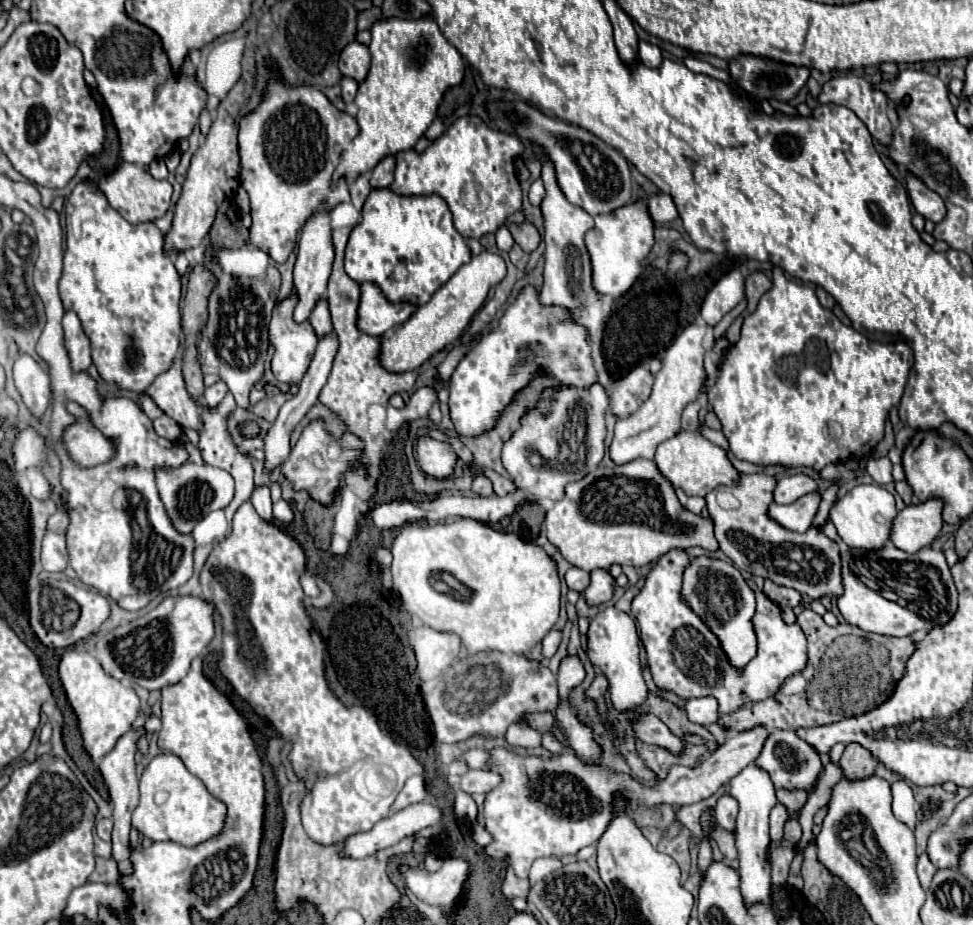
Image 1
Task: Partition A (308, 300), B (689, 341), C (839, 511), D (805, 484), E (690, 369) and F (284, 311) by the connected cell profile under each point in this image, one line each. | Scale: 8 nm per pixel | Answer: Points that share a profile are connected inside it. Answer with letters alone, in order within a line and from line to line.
A
B E
C
D
F

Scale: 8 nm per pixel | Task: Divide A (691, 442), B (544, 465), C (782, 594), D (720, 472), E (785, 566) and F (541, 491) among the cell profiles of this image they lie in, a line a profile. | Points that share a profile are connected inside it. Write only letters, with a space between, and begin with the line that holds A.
A D
B F
C
E

